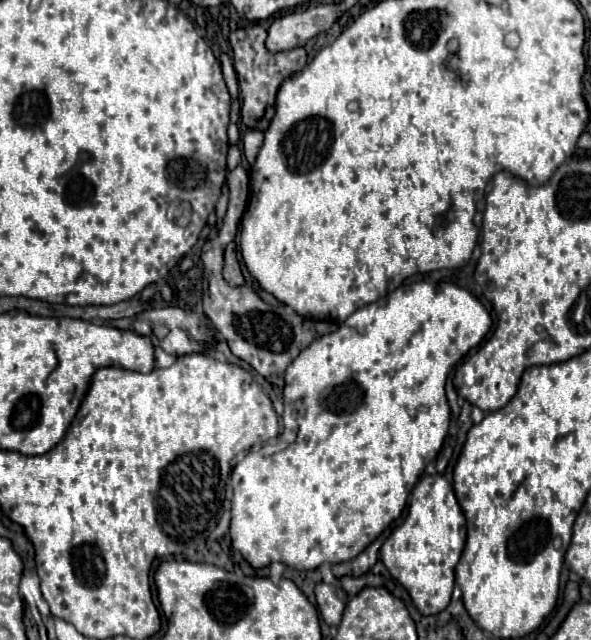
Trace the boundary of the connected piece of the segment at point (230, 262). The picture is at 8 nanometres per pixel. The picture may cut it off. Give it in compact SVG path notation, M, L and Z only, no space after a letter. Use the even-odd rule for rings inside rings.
M226 252L226 256L224 256L224 280L230 286L242 286L244 284L242 270L240 270L240 264L236 260L236 252Z

